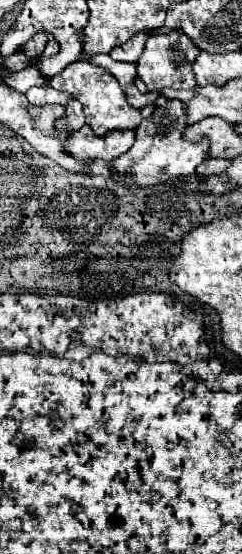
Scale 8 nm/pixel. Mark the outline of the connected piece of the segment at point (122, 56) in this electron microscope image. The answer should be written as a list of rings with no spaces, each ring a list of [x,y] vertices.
[[[141,32],[139,36],[133,36],[127,44],[121,44],[119,48],[113,48],[109,55],[113,60],[119,60],[119,62],[137,62],[141,52],[143,52],[143,46],[147,42],[147,36],[149,32]]]

